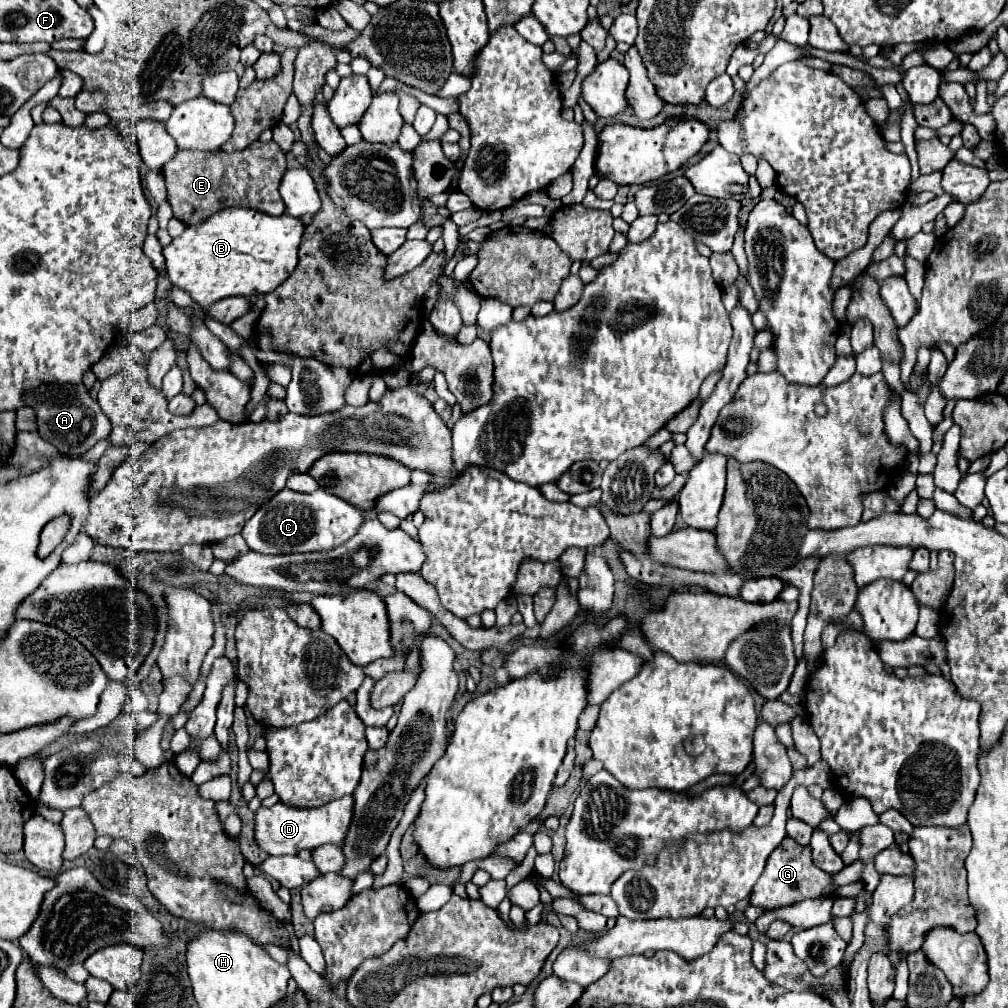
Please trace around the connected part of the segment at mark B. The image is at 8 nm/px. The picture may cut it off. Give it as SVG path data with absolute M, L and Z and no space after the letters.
M233 207L209 217L207 223L187 227L163 247L167 275L201 307L223 297L251 297L275 291L295 269L303 223L289 215L271 217L257 209Z

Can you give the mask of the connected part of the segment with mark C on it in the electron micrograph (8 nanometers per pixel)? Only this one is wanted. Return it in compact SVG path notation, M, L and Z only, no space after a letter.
M283 489L271 501L267 501L263 507L257 509L257 513L245 523L241 535L247 541L249 549L261 555L327 551L343 545L343 541L349 541L363 521L365 521L365 513L361 509L355 509L353 505L347 505L347 501L339 501L337 497L331 497L331 493L323 493L323 489L317 489L315 493L295 493L291 489Z

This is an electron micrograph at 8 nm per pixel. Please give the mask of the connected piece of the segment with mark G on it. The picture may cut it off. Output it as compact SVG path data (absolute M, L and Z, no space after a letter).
M791 817L787 821L787 835L791 839L785 837L783 845L779 845L779 849L775 849L775 853L771 853L771 857L767 857L763 877L757 881L757 885L755 885L755 889L749 897L751 905L761 907L761 909L779 909L779 907L785 907L785 905L801 903L805 899L821 897L823 889L831 885L831 875L821 871L819 867L815 867L811 863L811 851L807 849L811 833L813 833L813 827L809 827L803 821L799 821L795 817Z

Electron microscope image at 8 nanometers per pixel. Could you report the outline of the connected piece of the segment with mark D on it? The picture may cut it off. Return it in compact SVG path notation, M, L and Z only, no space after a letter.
M353 797L331 801L331 805L323 805L319 809L291 809L283 803L275 803L269 809L259 807L259 811L255 811L255 841L267 855L297 855L301 849L311 851L325 843L341 845L351 821L351 809Z

